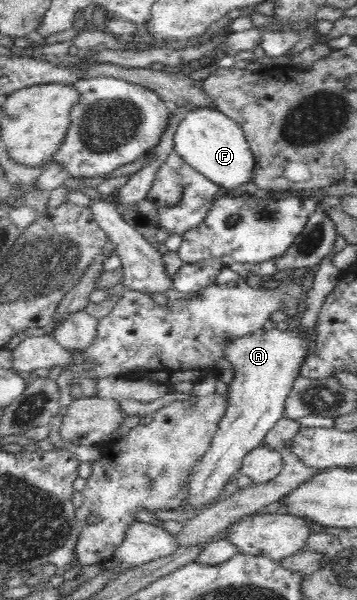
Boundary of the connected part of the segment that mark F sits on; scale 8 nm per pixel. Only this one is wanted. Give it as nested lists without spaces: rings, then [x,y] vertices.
[[[198,106],[184,114],[173,137],[175,152],[210,181],[239,192],[242,183],[251,181],[255,159],[243,129],[216,106]]]

